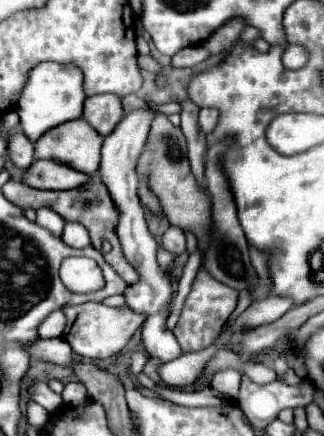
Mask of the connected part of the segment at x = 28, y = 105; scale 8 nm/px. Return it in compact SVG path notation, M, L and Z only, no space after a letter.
M57 62L39 64L29 74L29 82L19 98L17 110L19 110L23 134L35 142L53 126L79 118L83 114L85 98L87 96L83 90L83 72L75 64L57 64Z

